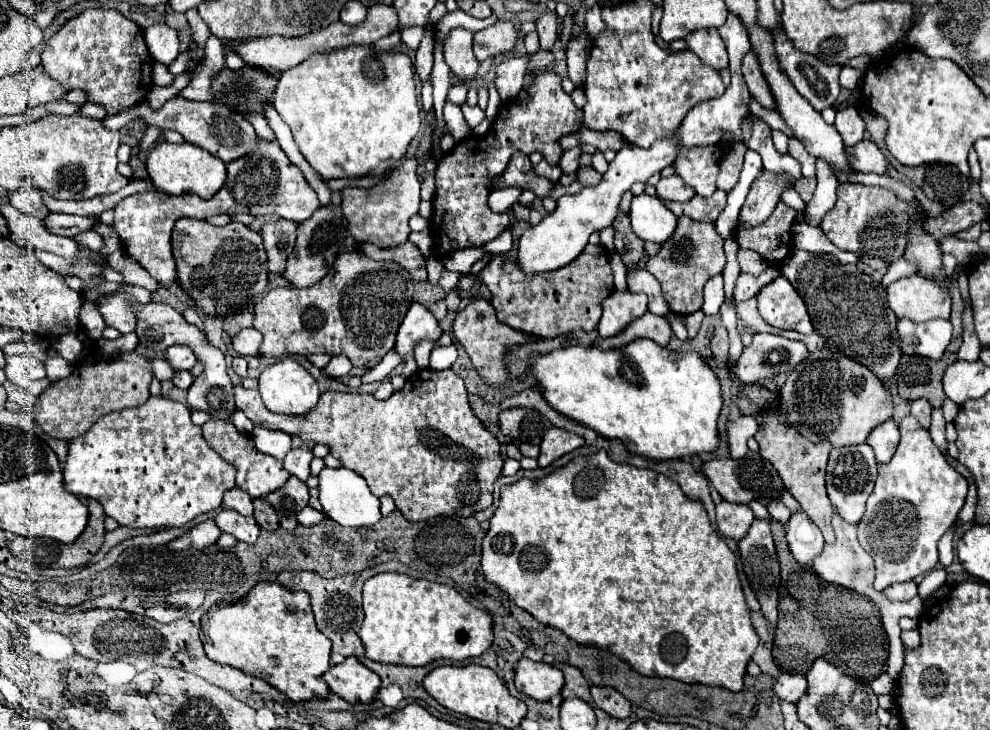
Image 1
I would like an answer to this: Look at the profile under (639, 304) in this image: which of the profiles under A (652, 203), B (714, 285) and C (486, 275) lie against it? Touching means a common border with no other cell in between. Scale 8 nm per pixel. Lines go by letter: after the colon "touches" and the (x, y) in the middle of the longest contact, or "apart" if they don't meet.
A: apart
B: apart
C: touches (601, 309)

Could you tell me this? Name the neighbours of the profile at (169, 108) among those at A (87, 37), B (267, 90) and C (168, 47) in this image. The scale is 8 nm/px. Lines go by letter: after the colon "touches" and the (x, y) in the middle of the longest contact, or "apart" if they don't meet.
A: touches (126, 109)
B: touches (229, 108)
C: apart

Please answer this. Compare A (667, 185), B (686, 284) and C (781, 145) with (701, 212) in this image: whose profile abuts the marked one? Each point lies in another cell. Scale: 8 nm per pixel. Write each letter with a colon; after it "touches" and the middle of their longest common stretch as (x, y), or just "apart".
A: touches (680, 202)
B: touches (696, 220)
C: apart

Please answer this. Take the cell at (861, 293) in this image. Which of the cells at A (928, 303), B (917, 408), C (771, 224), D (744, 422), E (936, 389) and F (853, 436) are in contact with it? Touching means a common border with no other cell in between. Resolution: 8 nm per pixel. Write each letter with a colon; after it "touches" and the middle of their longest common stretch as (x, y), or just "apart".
A: touches (889, 306)
B: apart
C: touches (787, 254)
D: apart
E: touches (898, 365)
F: touches (863, 365)

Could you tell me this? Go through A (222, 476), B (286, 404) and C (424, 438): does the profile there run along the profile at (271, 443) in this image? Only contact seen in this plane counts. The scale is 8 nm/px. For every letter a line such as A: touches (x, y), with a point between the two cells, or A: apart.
A: apart
B: apart
C: touches (273, 429)

